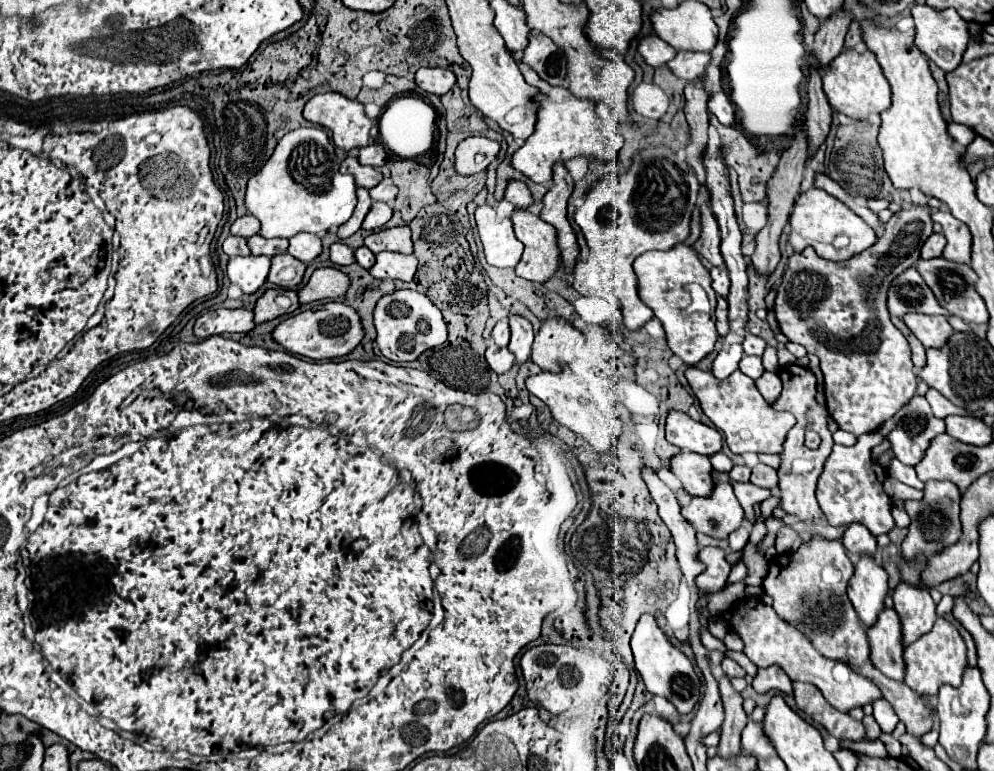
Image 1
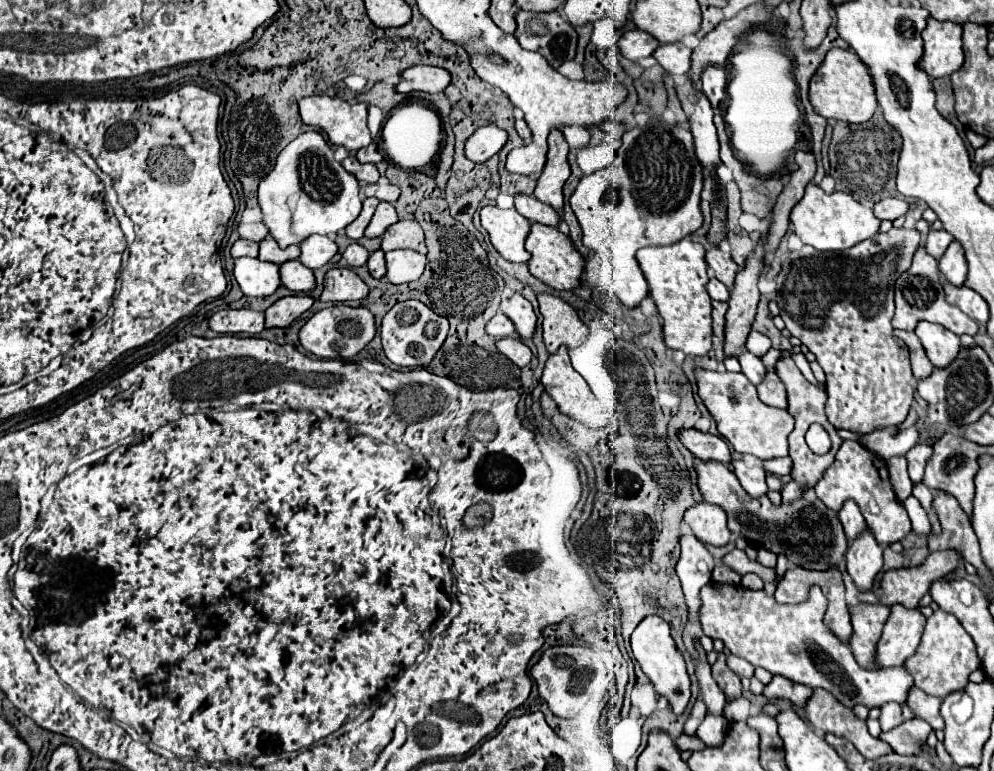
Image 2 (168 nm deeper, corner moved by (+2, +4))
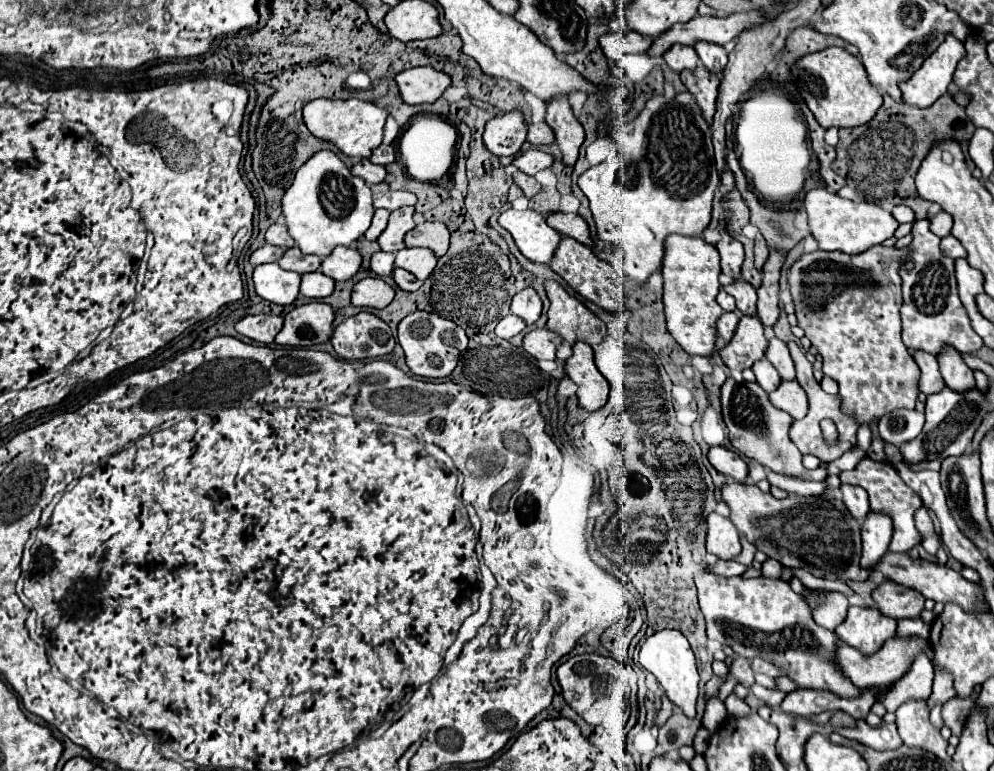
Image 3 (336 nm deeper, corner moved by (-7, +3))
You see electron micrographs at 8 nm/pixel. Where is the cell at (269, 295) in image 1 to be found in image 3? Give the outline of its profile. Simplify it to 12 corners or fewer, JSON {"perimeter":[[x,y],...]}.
{"perimeter":[[310,301],[286,313],[278,345],[330,339],[334,309]]}

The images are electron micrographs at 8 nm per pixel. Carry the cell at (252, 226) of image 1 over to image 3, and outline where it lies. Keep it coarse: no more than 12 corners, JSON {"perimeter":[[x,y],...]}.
{"perimeter":[[270,225],[264,237],[270,245],[294,245],[286,225]]}

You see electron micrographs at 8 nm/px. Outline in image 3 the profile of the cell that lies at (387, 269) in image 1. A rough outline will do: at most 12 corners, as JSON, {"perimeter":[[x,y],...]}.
{"perimeter":[[402,249],[396,267],[424,281],[436,267],[430,249]]}

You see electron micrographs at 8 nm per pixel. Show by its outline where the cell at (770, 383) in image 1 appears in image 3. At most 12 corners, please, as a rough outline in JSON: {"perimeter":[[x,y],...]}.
{"perimeter":[[782,381],[770,403],[794,419],[808,413],[804,389]]}

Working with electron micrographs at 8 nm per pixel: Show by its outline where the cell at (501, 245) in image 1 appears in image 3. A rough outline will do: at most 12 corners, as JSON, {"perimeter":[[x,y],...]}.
{"perimeter":[[506,209],[498,223],[534,263],[548,263],[560,233],[532,209]]}

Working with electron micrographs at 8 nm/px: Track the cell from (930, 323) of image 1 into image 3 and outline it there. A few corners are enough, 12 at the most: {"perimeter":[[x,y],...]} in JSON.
{"perimeter":[[942,345],[936,359],[950,389],[962,393],[974,387],[964,355]]}

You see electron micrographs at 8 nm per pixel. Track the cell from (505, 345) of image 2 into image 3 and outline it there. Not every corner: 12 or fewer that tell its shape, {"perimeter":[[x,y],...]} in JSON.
{"perimeter":[[548,329],[524,335],[522,349],[534,359],[556,359],[562,339]]}

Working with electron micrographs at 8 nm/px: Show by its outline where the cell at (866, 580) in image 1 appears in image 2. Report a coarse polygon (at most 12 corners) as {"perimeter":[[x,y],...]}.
{"perimeter":[[873,532],[847,550],[847,572],[861,592],[871,590],[883,566]]}

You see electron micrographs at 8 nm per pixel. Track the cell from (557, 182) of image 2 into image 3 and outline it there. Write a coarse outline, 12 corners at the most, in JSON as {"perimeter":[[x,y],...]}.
{"perimeter":[[568,97],[546,103],[546,123],[556,135],[562,163],[574,167],[584,129]]}

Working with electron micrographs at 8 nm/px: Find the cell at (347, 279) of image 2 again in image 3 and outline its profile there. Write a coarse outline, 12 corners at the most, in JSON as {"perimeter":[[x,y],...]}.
{"perimeter":[[380,277],[354,285],[352,305],[382,309],[394,289]]}

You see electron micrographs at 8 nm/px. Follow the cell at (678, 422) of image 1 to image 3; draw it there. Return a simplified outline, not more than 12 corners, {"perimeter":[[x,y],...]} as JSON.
{"perimeter":[[712,445],[708,461],[734,481],[746,483],[748,465],[726,447]]}

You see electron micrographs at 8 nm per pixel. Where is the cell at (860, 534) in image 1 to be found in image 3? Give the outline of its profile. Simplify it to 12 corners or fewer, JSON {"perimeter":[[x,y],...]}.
{"perimeter":[[842,485],[842,501],[852,517],[862,521],[870,513],[862,487]]}

